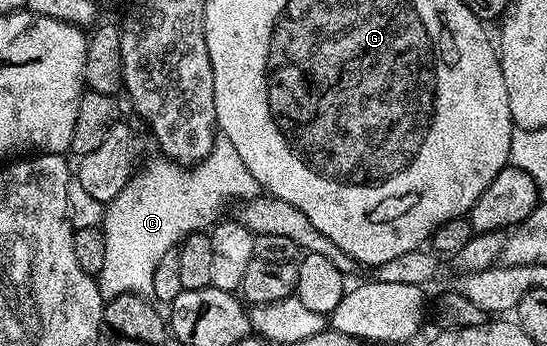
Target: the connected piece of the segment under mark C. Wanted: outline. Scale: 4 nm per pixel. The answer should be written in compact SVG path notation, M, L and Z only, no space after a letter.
M220 138L212 152L199 164L181 166L167 158L137 171L127 186L107 201L102 231L106 238L106 259L98 277L105 301L115 296L152 296L154 270L158 258L173 251L192 232L211 229L221 219L227 200L247 202L261 195L260 183L238 158L238 150L229 140Z

